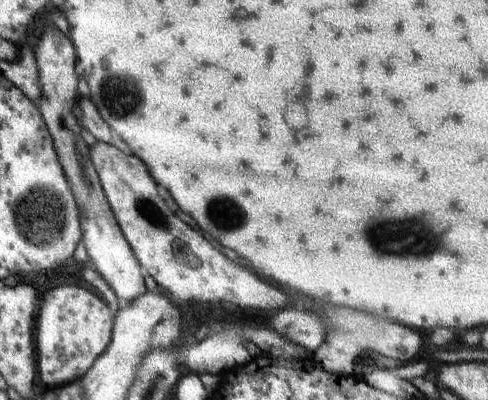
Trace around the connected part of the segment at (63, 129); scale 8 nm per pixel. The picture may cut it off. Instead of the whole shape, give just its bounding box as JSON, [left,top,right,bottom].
[34,28,148,303]

